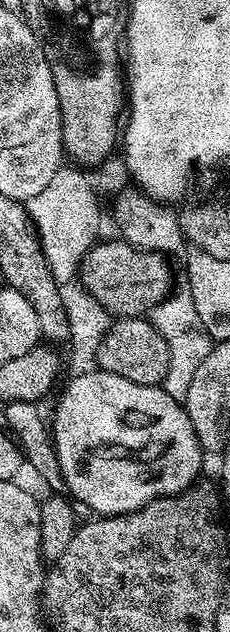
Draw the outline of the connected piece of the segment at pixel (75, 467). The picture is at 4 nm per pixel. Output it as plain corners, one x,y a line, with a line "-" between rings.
96,369
84,375
72,374
55,407
53,440
55,455
66,490
96,516
124,515
149,505
151,499
180,495
200,478
205,452
180,400
169,397
162,386
150,387
125,381
117,373

